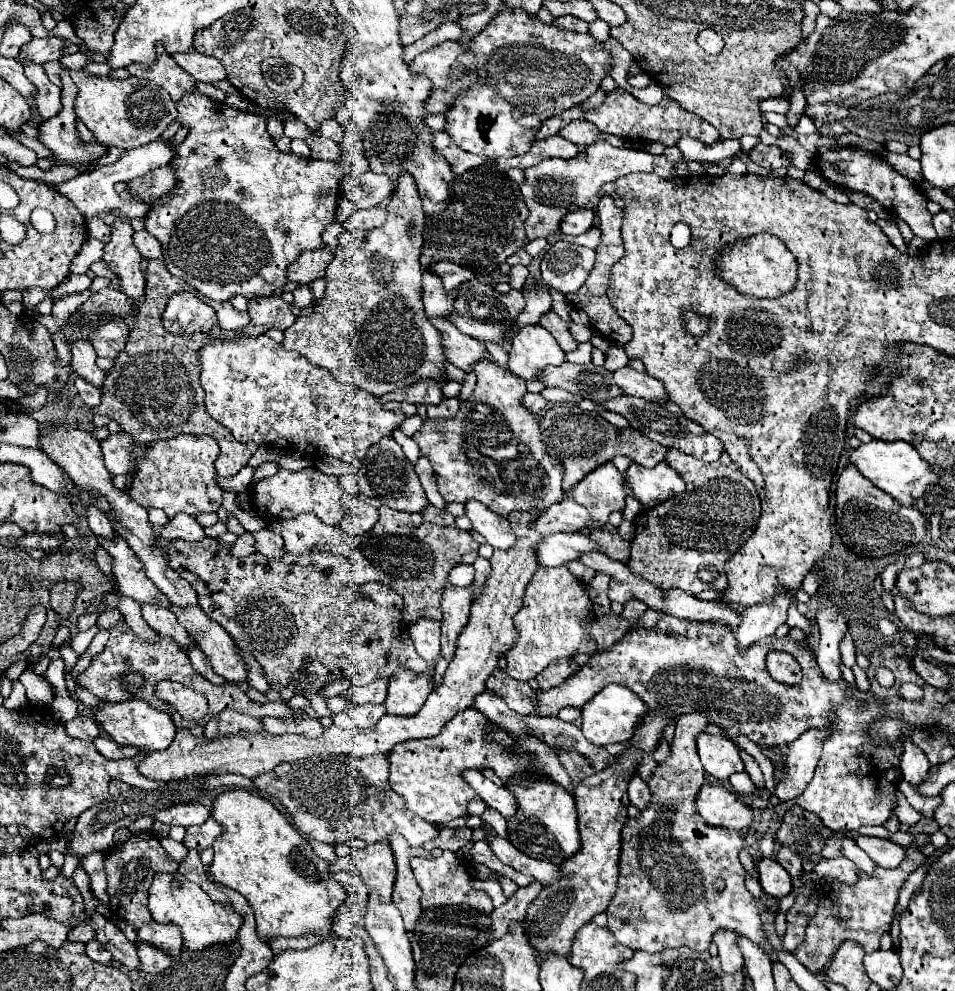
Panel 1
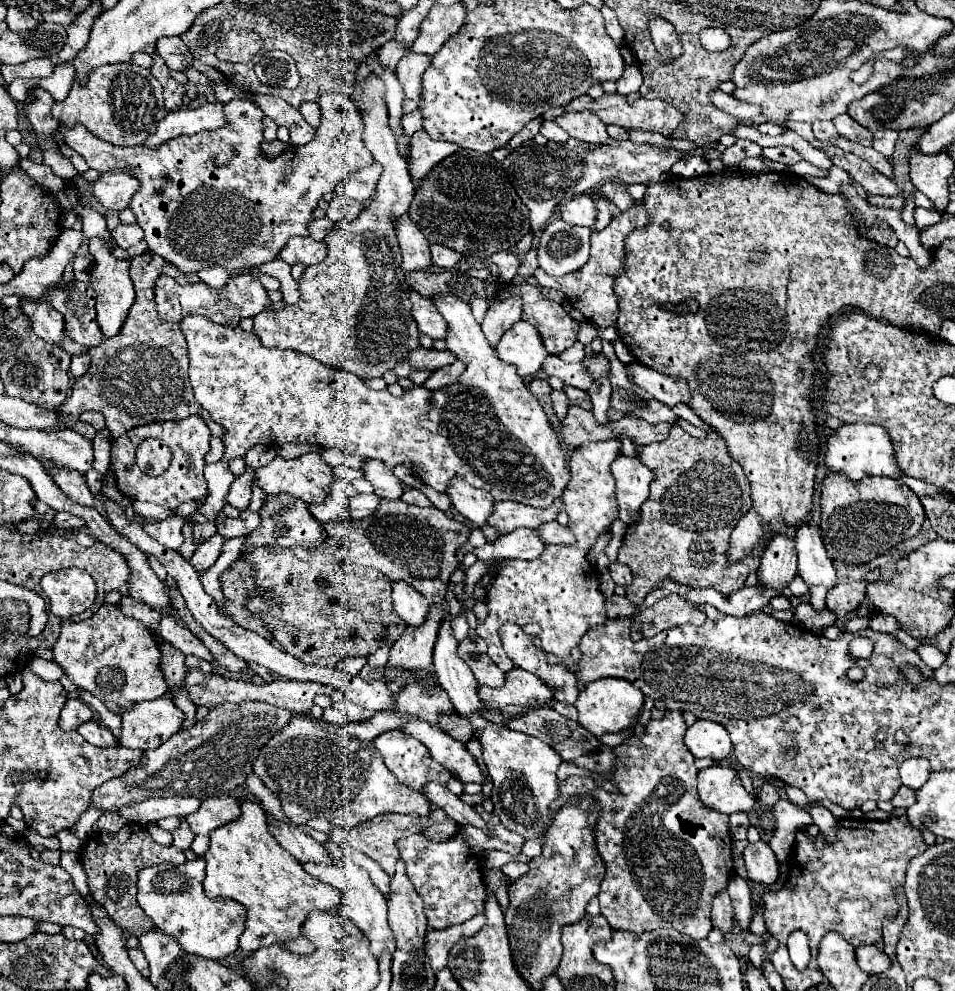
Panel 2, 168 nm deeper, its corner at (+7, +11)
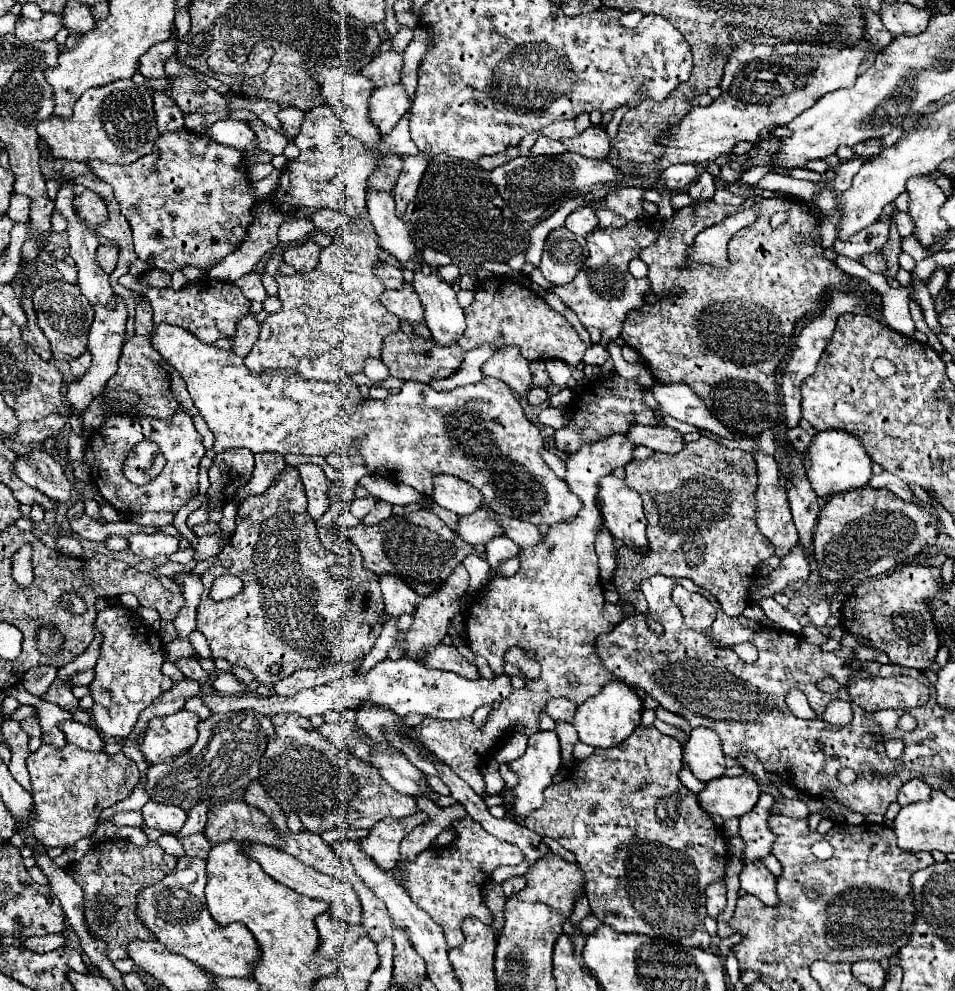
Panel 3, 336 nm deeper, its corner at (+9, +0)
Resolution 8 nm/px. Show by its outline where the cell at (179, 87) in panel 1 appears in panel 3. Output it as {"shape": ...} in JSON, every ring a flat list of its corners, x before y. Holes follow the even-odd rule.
{"shape":[[155,92,153,102,159,134,177,132,183,128,183,114,179,112,179,108,175,108,175,104,171,104,171,98,165,92]]}

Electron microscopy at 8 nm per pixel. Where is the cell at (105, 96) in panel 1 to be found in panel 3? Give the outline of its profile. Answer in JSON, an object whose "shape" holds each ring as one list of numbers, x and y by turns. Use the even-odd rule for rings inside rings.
{"shape":[[117,80,103,88,87,90,75,104,75,112,69,120,47,118,37,126,39,136,51,148,55,158,77,162,109,162,109,164,133,164,151,152,157,140,153,96,145,86,133,80]]}

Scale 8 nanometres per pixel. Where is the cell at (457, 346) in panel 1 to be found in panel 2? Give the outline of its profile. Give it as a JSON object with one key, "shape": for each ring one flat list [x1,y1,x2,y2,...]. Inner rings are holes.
{"shape":[[409,291,409,299,413,303,413,317,419,325,419,331,429,335,433,341,445,339,449,333,449,325,441,317,441,313,433,305,433,301,421,297,417,291]]}

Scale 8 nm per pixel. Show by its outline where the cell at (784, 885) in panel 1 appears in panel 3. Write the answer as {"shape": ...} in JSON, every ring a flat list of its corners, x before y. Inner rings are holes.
{"shape":[[757,860,755,864,745,864,743,866,743,872,741,872,741,888,747,894,757,896,767,906,775,906,779,902,775,876,763,866,761,860]]}

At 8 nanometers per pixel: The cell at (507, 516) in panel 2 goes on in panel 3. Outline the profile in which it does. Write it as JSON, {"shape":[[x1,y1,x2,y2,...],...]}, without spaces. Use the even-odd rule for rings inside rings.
{"shape":[[477,510,467,516,459,516,457,520,457,532,455,532,463,542,471,546,487,544,491,536,501,536,499,524,495,524,495,518,487,514,487,510]]}

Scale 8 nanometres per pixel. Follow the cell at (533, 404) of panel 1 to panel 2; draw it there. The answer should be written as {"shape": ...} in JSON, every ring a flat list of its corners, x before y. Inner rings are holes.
{"shape":[[531,379,531,381,527,383,527,387,529,387,529,391,531,391,535,397,539,397,539,395,547,395,547,393,553,391,551,385,549,385,545,379]]}

